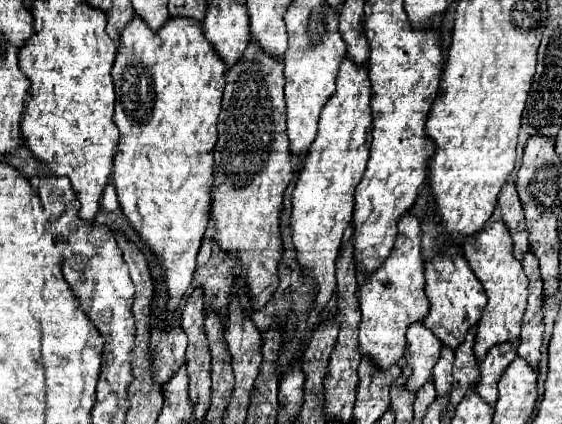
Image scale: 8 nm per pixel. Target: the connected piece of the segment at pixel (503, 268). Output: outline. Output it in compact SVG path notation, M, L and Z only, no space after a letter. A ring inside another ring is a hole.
M491 221L479 233L467 237L463 241L463 253L473 273L481 279L485 293L489 297L489 303L477 323L475 337L475 357L483 361L493 345L519 337L523 311L527 309L527 277L523 273L521 263L513 257L511 235L503 221Z

